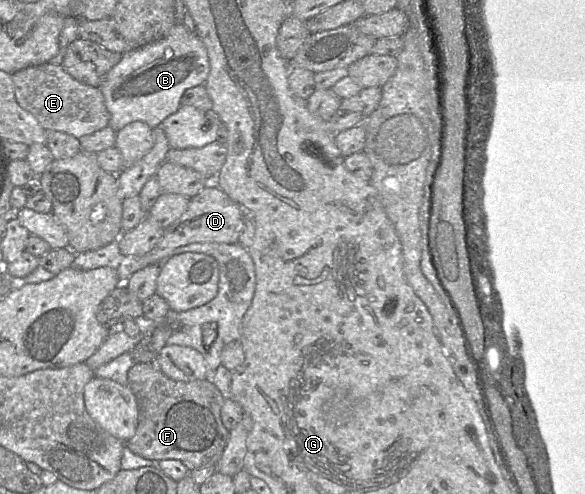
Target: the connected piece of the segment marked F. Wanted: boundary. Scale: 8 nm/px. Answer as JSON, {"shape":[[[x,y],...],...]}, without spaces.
{"shape":[[[134,363],[128,371],[128,384],[138,405],[138,424],[126,446],[136,455],[146,459],[161,461],[179,460],[189,471],[216,465],[221,458],[229,439],[221,419],[224,397],[211,378],[194,381],[176,381],[167,377],[156,364]]]}

